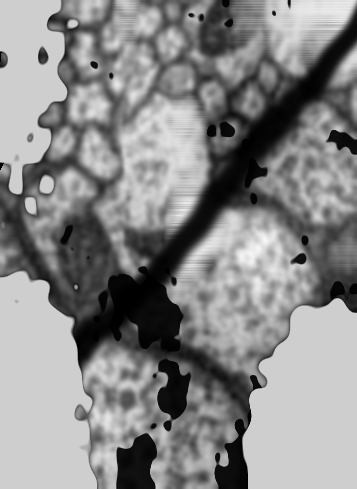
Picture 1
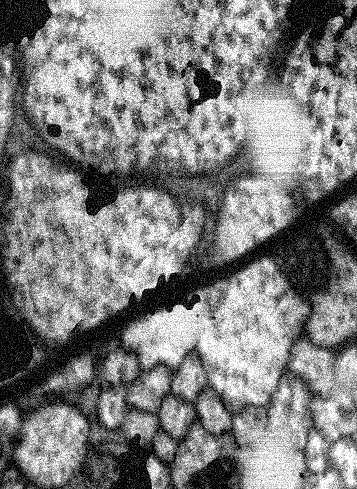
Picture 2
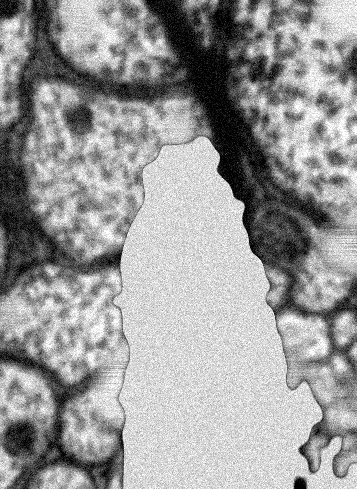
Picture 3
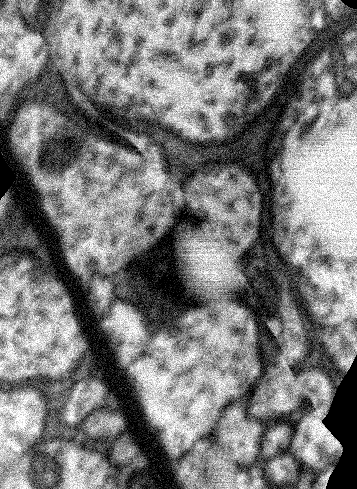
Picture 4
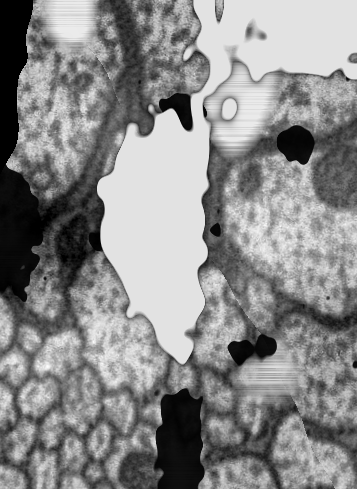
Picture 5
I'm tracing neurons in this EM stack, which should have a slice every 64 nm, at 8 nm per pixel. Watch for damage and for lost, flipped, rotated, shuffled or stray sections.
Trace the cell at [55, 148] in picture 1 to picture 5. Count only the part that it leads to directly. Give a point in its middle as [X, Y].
[28, 338]

